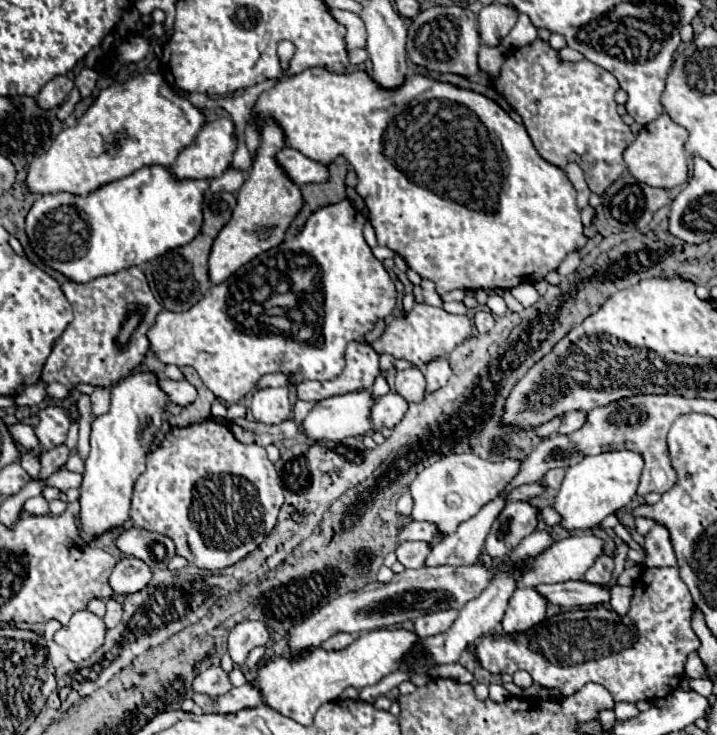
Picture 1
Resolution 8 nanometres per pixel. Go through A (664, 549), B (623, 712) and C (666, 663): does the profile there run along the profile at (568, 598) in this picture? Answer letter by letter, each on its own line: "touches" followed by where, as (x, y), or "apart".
A: apart
B: apart
C: touches (586, 606)

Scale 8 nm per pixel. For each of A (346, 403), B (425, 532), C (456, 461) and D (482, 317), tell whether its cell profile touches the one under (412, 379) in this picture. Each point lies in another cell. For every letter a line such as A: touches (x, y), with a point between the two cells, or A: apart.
A: apart
B: apart
C: apart
D: apart

